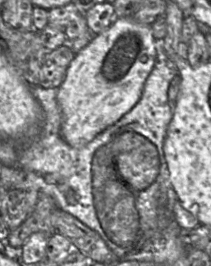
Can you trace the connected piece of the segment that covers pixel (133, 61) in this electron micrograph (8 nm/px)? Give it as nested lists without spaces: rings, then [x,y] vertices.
[[[116,17],[108,29],[95,35],[92,41],[75,55],[67,68],[65,78],[57,93],[57,101],[61,110],[61,137],[68,145],[74,148],[85,146],[106,128],[115,124],[137,104],[141,97],[144,83],[157,61],[157,46],[158,41],[153,36],[151,25],[140,24],[134,21],[132,17]]]

